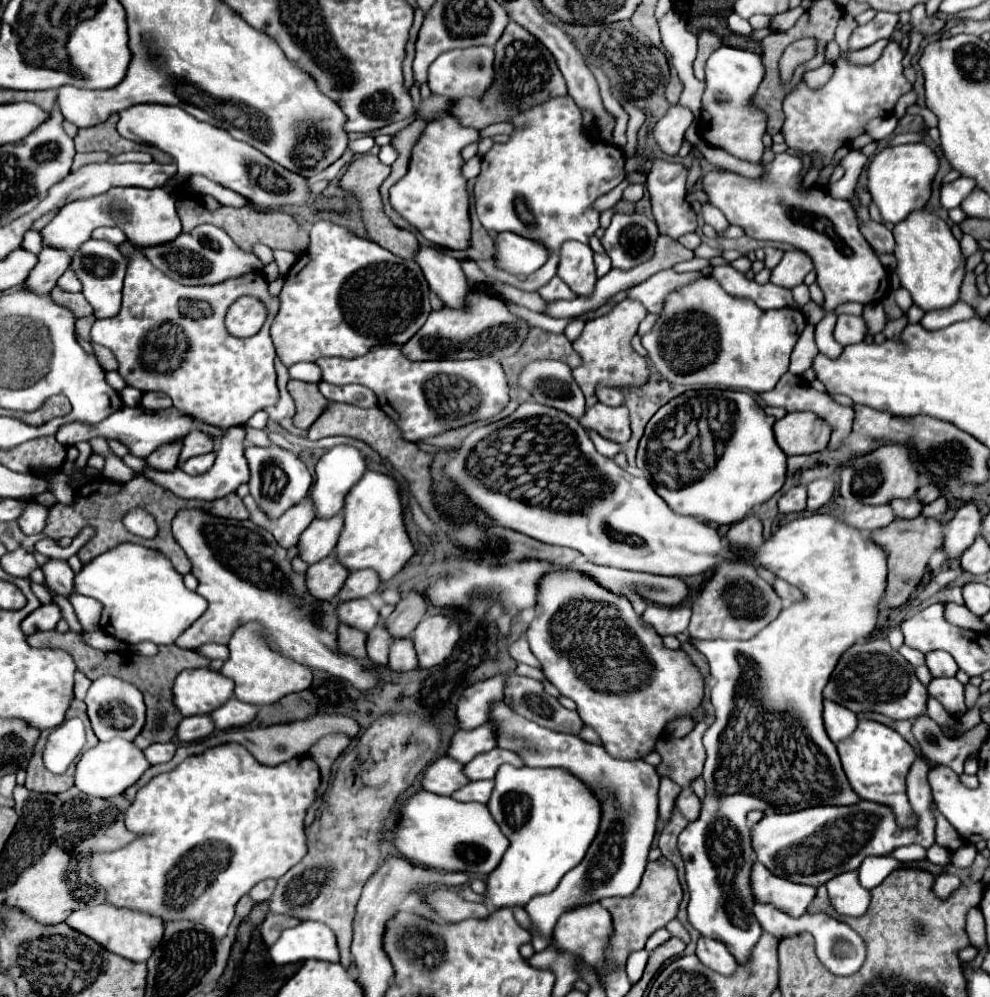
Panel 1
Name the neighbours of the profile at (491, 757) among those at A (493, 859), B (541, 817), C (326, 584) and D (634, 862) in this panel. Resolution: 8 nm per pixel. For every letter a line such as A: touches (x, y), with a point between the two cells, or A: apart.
A: apart
B: touches (506, 764)
C: apart
D: touches (511, 752)

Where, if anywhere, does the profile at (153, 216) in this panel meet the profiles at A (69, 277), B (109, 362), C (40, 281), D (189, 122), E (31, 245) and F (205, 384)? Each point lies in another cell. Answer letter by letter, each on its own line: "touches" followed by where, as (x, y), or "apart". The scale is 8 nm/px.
A: apart
B: apart
C: touches (57, 248)
D: touches (170, 187)
E: touches (41, 237)
F: touches (132, 243)

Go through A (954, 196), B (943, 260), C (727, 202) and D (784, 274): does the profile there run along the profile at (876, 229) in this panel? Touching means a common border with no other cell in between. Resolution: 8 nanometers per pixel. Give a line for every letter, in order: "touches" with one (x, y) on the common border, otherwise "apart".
A: apart
B: touches (894, 241)
C: touches (865, 237)
D: apart

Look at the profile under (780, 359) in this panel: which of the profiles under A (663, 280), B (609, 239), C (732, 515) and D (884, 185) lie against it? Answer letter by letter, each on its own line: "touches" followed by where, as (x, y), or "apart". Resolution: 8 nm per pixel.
A: touches (678, 289)
B: apart
C: touches (744, 390)
D: apart

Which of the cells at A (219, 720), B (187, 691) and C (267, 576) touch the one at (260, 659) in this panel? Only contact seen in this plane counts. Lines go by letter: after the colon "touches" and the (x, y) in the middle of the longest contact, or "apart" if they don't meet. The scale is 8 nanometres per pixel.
A: touches (245, 702)
B: touches (229, 679)
C: touches (285, 656)

